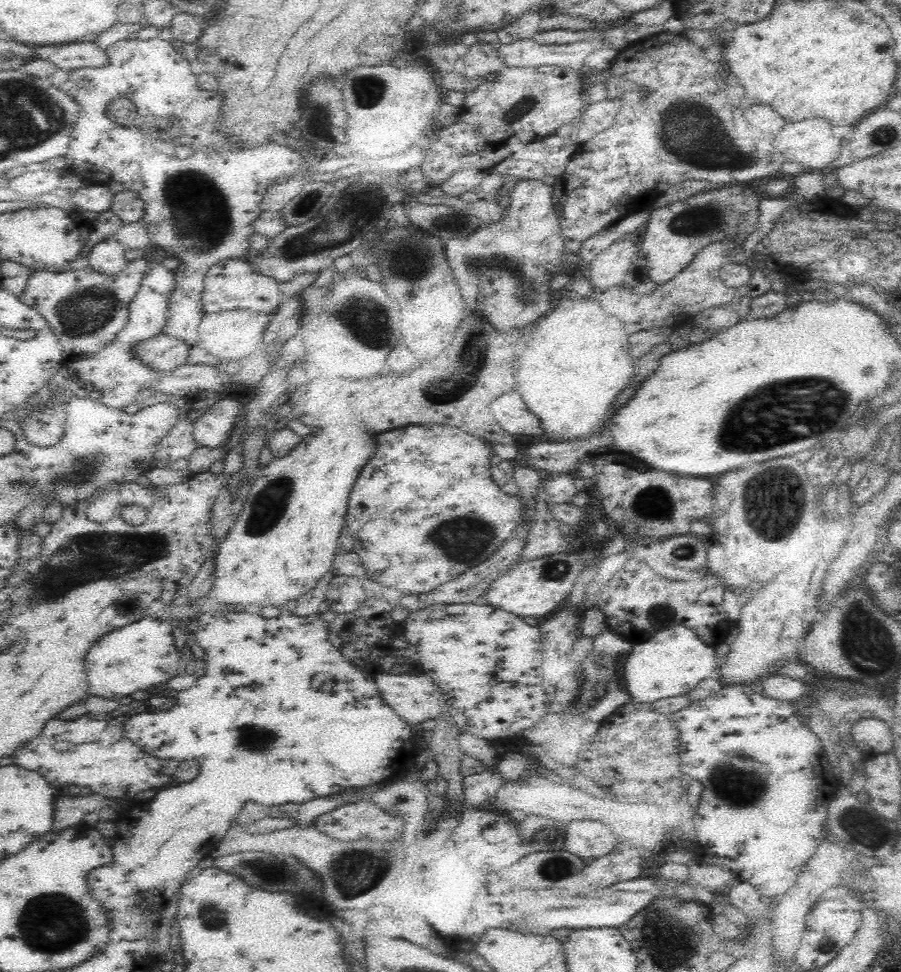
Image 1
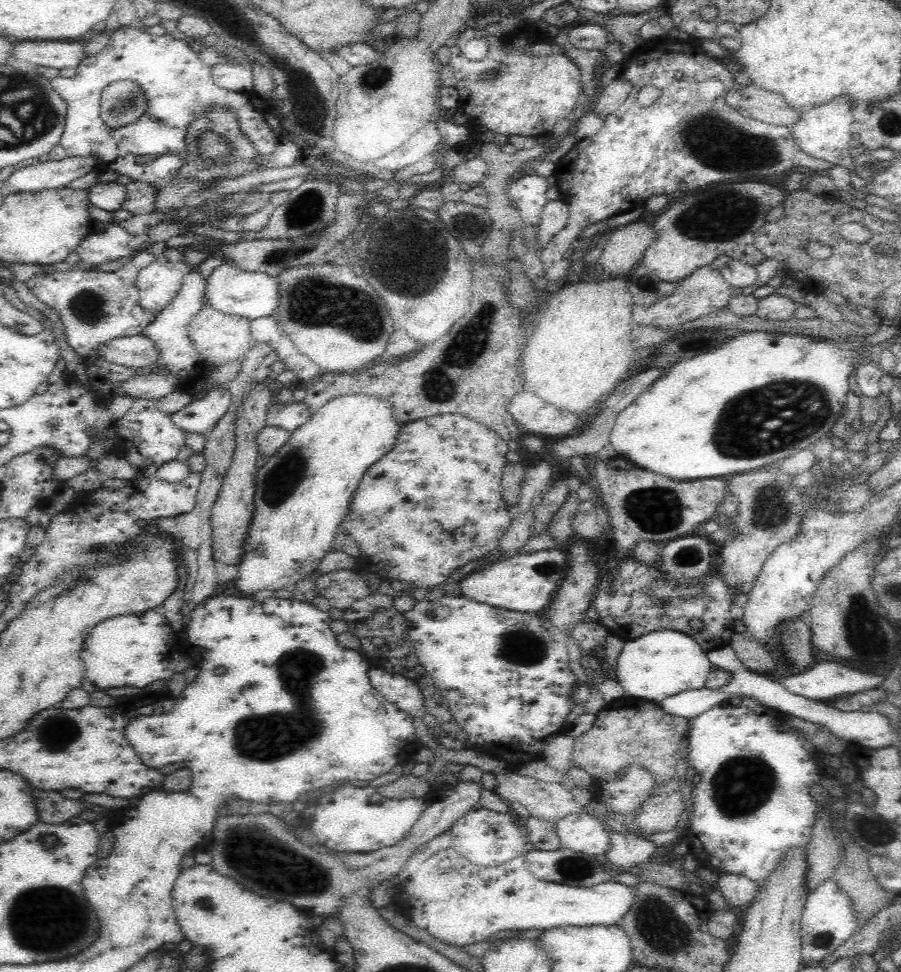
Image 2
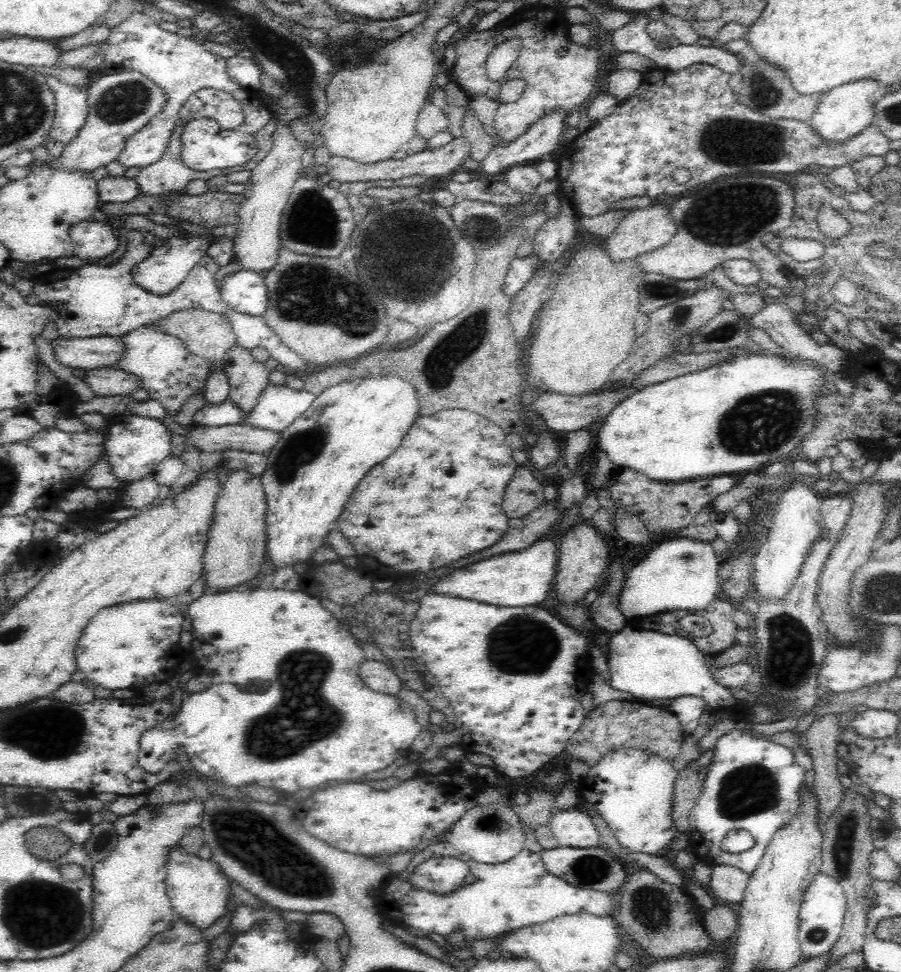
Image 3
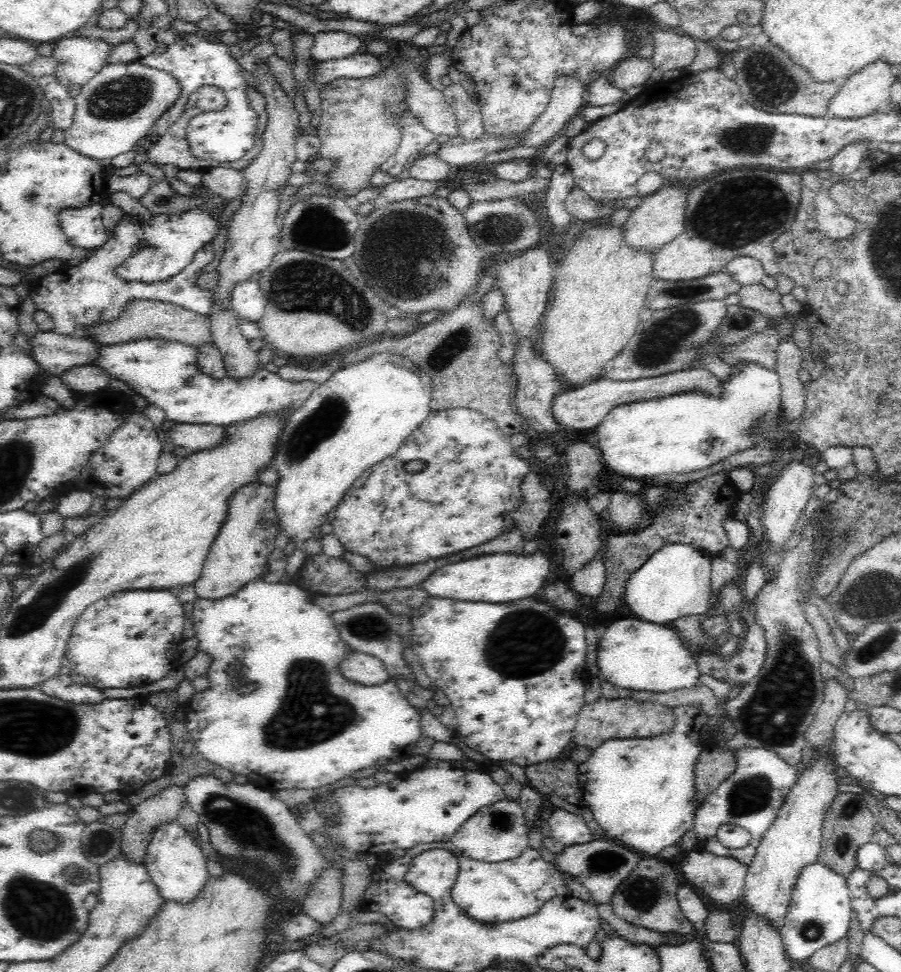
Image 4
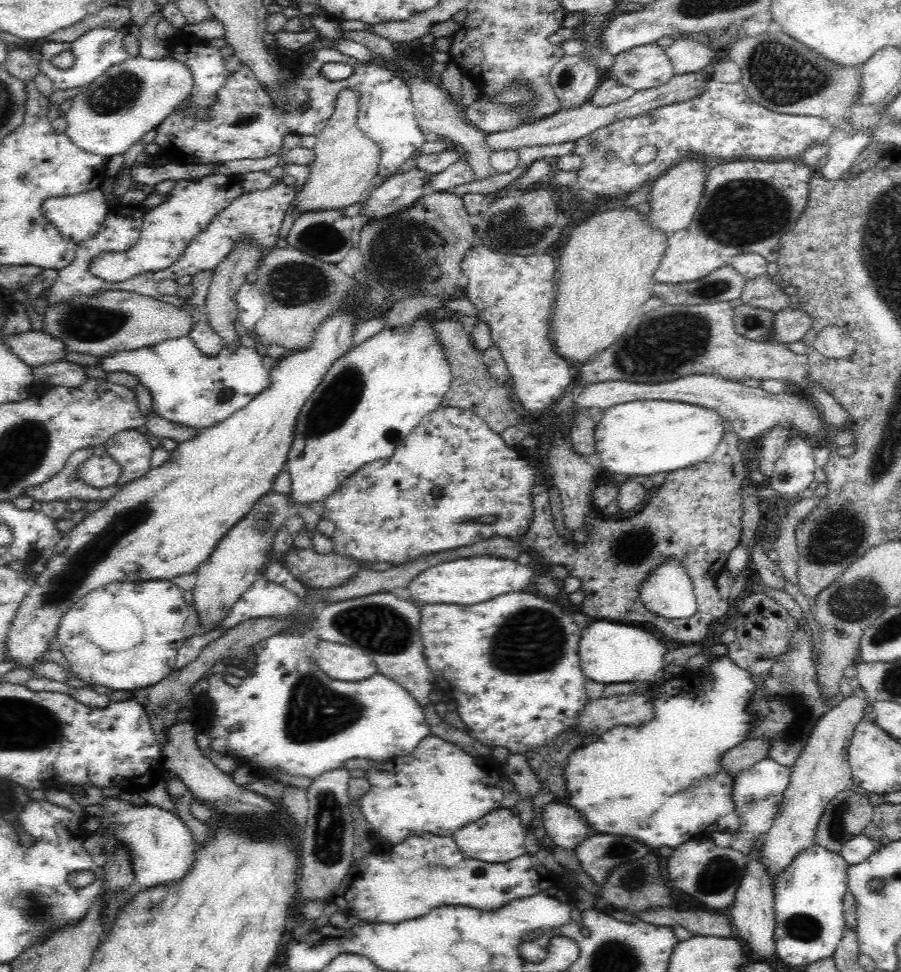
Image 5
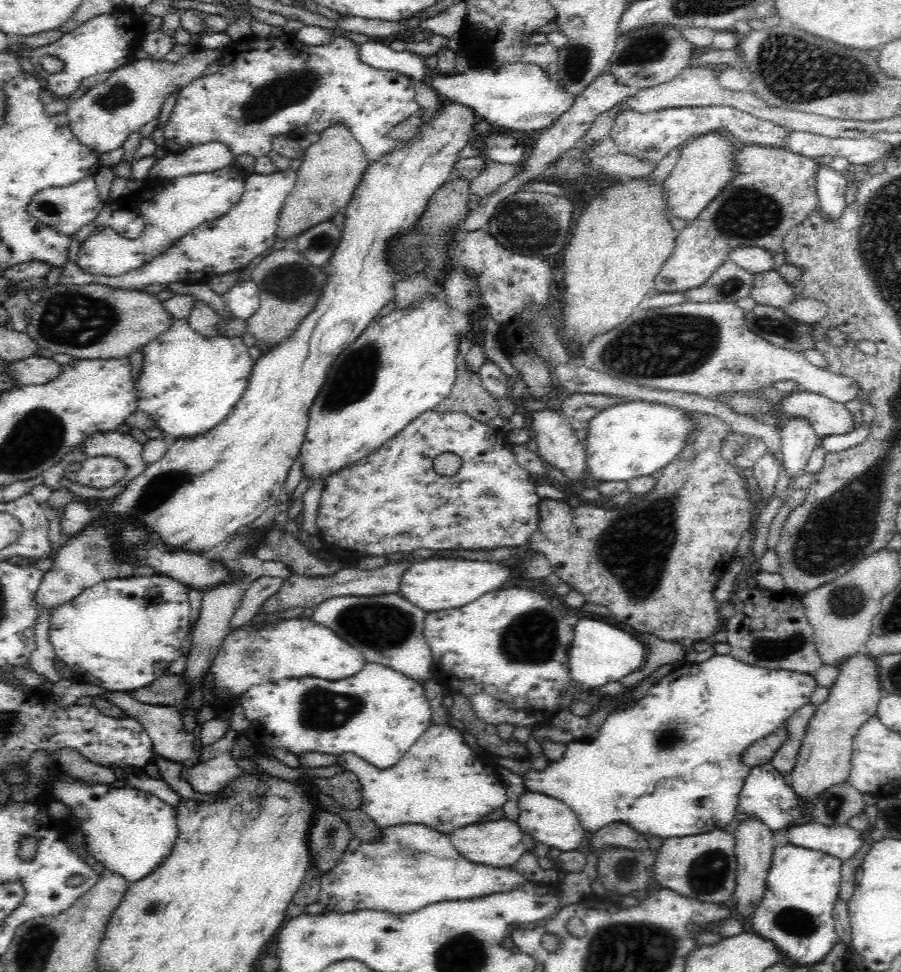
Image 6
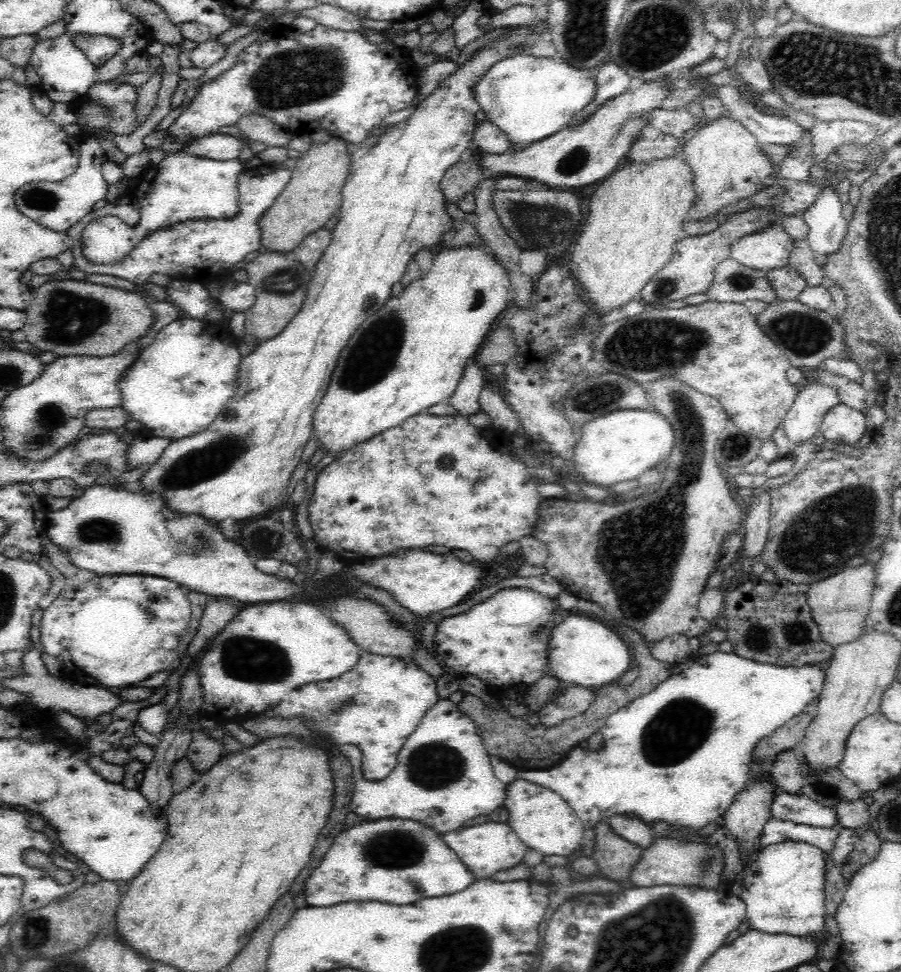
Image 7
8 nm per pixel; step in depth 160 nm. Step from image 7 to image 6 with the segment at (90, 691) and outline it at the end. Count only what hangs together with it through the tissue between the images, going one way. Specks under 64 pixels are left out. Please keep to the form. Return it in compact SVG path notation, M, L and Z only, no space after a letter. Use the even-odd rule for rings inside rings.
M111 691L110 696L106 695L102 697L108 702L113 702L116 706L119 706L125 714L136 718L136 720L139 720L143 724L143 727L147 730L153 742L155 756L162 757L173 763L179 763L182 765L182 768L186 770L191 769L199 763L201 749L195 744L196 735L193 733L193 730L187 731L184 728L180 709L170 706L142 704L134 700L128 692L119 693Z

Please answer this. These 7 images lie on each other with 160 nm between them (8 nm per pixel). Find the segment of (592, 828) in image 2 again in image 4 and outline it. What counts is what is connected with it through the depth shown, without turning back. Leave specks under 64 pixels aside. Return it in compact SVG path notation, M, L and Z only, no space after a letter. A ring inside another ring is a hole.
M557 809L547 821L550 824L551 837L565 846L585 845L592 842L593 834L579 815Z

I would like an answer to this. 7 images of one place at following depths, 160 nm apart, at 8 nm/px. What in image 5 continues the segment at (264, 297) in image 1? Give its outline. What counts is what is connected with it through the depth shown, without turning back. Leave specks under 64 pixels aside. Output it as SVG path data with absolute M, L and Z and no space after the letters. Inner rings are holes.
M246 283L239 288L235 296L237 302L238 322L254 331L256 323L264 316L266 303L255 283Z

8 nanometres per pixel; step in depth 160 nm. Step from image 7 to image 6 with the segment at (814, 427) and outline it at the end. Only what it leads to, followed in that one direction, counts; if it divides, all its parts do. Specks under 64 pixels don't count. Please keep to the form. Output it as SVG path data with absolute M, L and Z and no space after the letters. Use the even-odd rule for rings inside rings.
M788 419L781 424L779 431L781 452L779 463L786 469L789 485L792 485L795 478L806 473L806 464L812 450L820 444L820 438L804 419Z

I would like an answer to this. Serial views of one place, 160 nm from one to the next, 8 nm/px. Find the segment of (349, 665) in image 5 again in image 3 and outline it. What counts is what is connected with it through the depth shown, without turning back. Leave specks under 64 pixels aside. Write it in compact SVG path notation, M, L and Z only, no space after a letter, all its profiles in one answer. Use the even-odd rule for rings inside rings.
M366 660L360 665L360 679L373 691L398 697L402 680L382 661Z

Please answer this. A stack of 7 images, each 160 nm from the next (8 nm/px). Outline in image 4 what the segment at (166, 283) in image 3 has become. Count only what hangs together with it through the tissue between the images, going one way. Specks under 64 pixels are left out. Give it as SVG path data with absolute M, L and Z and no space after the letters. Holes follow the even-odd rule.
M192 209L178 215L154 215L150 220L140 223L145 246L118 265L115 273L128 281L148 284L166 282L180 274L203 246L218 245L223 237L218 224L211 214L204 213L202 209Z

